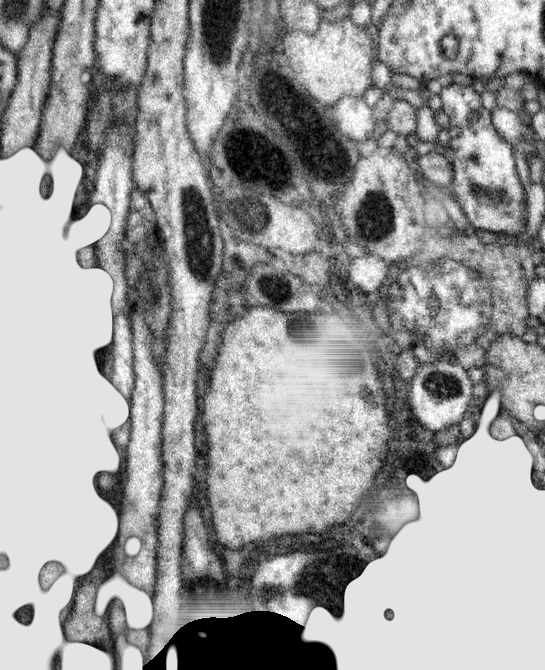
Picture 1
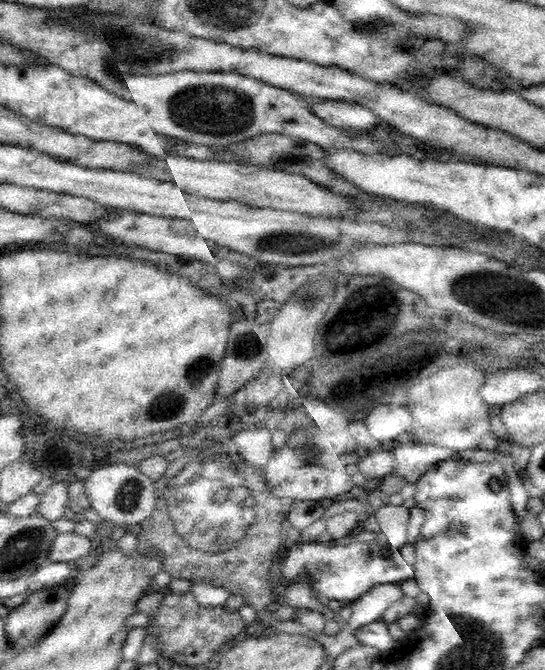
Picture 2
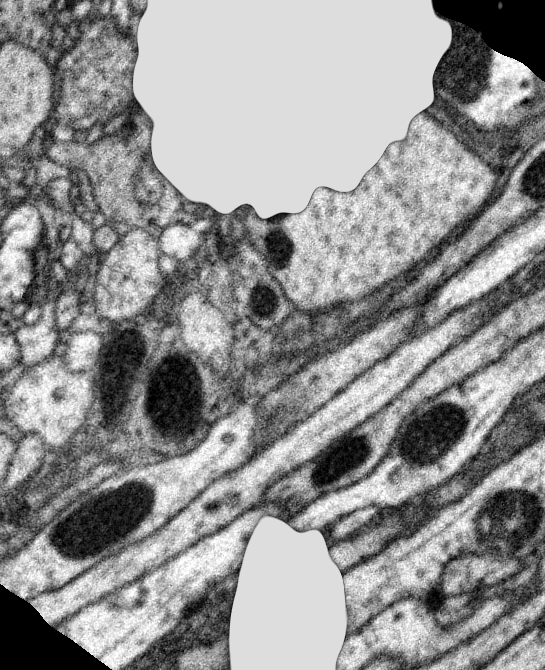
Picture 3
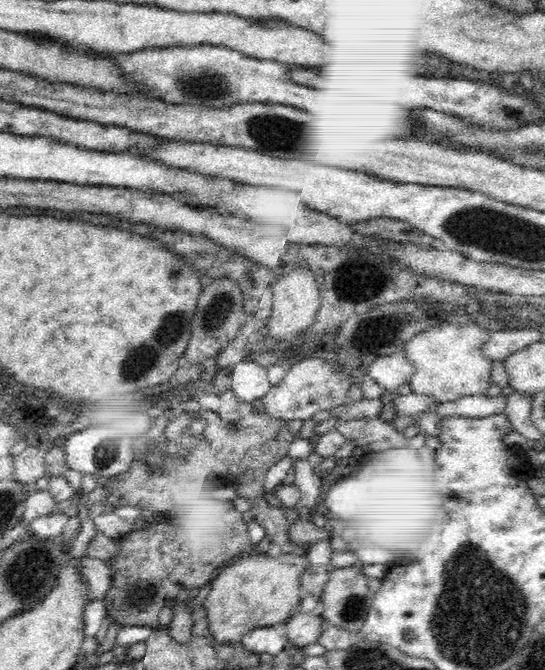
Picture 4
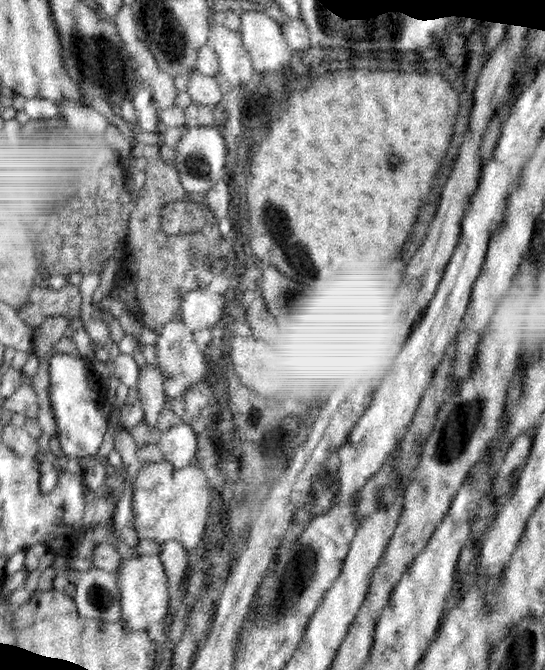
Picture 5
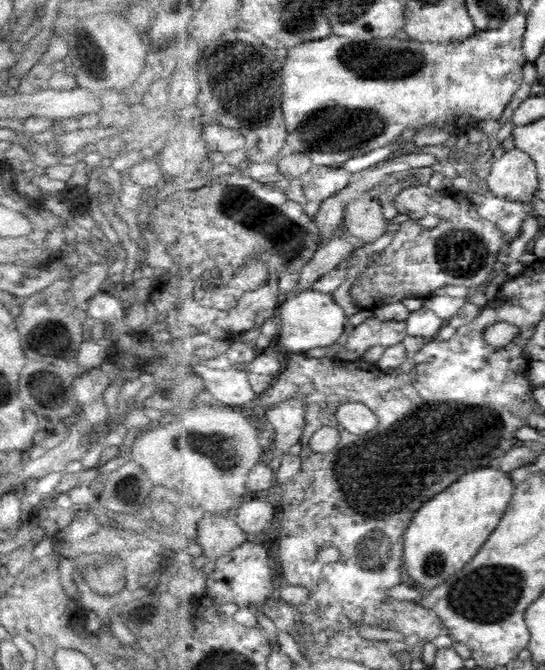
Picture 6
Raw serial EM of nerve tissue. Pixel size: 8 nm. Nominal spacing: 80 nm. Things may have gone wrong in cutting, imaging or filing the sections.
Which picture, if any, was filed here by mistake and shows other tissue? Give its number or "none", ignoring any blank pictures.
6

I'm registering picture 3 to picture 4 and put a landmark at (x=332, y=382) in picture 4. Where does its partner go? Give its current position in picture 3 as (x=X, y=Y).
(x=116, y=294)

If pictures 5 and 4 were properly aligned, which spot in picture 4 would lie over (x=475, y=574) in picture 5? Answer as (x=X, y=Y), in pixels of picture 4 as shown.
(x=434, y=55)

